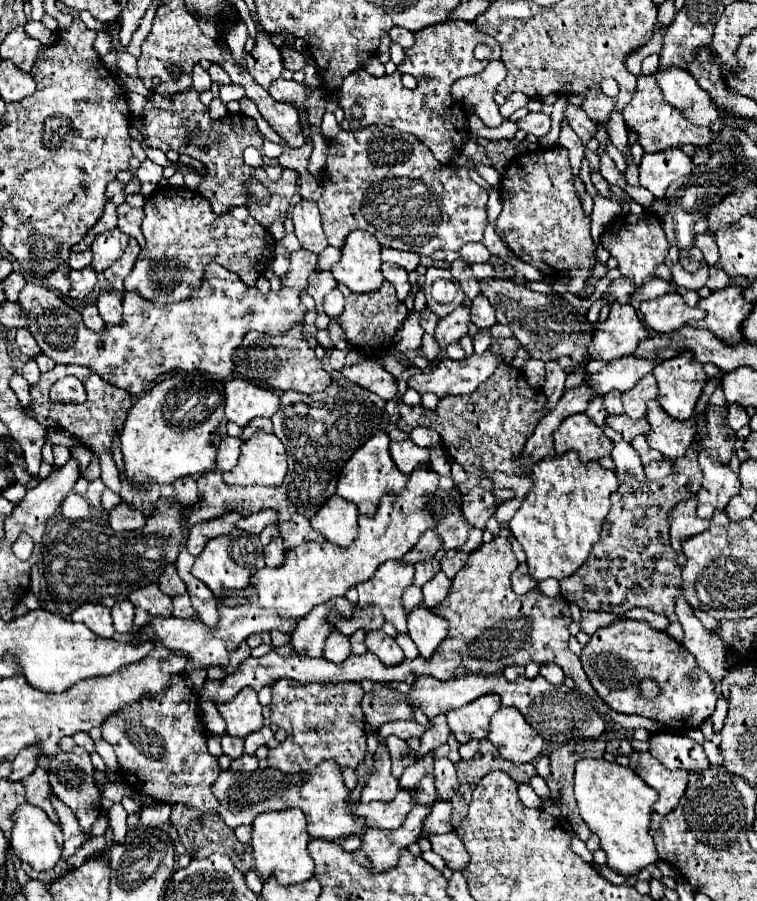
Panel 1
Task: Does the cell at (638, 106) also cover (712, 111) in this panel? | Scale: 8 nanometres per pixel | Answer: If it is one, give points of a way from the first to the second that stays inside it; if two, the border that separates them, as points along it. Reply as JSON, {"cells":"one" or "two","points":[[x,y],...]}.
{"cells":"two","points":[[651,76],[657,82],[665,101],[669,105],[683,110],[684,114],[687,115],[687,119],[696,126],[710,127]]}

